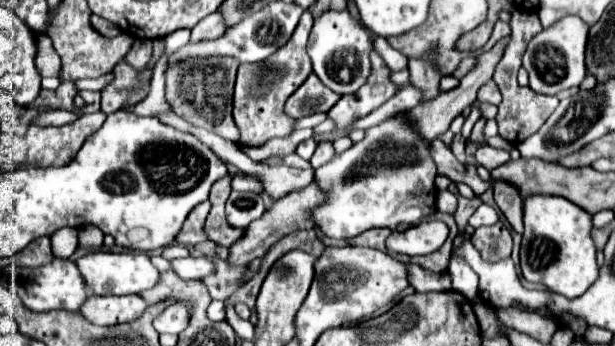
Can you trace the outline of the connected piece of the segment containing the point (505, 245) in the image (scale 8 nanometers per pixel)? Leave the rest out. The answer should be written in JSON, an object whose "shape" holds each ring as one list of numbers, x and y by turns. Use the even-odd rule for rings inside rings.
{"shape":[[491,226,491,228,477,228,471,236,471,244,479,250,483,260,489,262,499,262,503,258,511,256,511,232,503,226]]}

